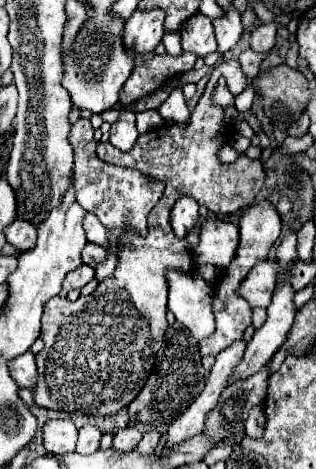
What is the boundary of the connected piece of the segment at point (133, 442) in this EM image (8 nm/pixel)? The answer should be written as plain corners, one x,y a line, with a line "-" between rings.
122,427
114,431
114,449
118,451
132,451
138,445
138,439
142,439
142,433
136,427

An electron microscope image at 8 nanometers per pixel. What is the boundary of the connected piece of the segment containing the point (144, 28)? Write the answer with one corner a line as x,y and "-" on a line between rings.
134,11
122,31
122,43
128,53
148,55
154,53
164,35
164,11

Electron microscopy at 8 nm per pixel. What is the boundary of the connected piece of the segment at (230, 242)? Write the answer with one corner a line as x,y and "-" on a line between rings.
208,219
200,231
200,243
194,249
198,265
212,263
226,267
238,249
238,227
220,219

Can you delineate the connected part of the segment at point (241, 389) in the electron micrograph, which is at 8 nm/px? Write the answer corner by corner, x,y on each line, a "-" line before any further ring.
266,363
260,371
246,379
234,381
220,395
218,405
208,413
204,433
212,437
212,441
226,439
226,435
242,431
248,419
248,411
254,405
266,401
266,387
270,379
270,363

